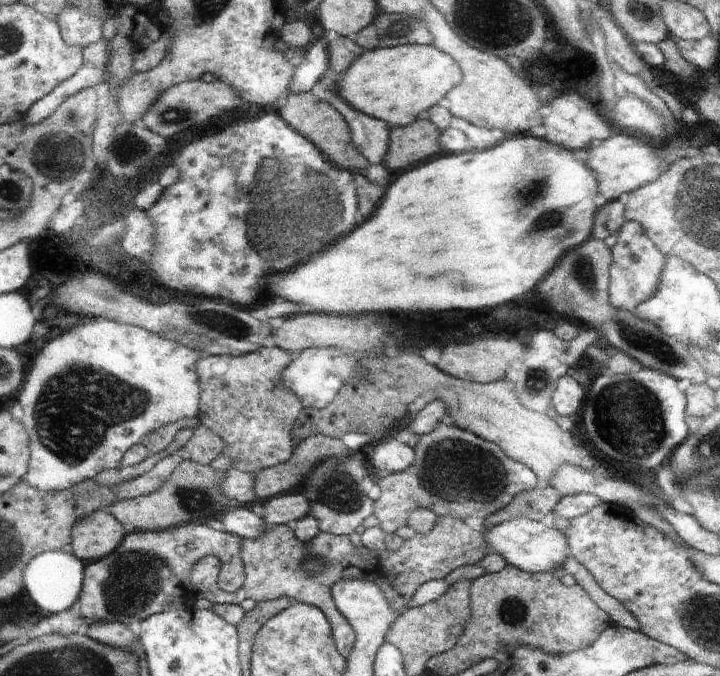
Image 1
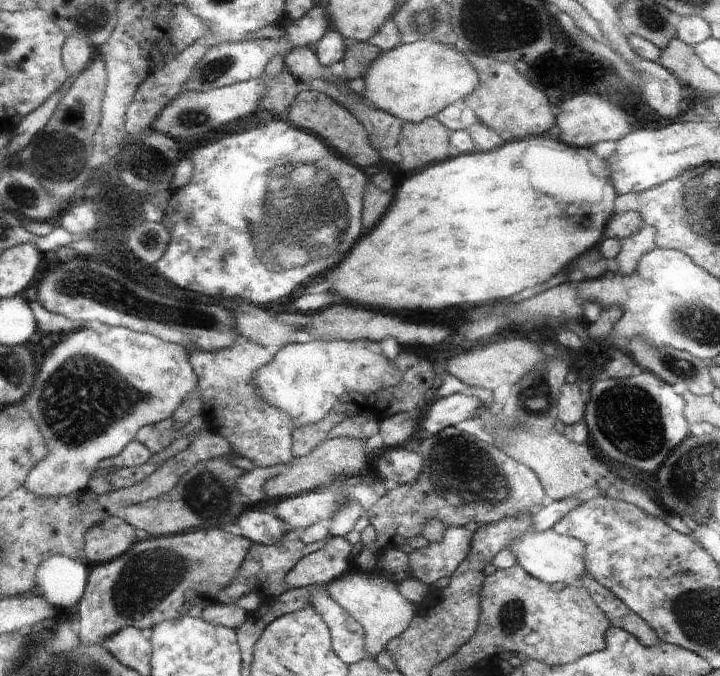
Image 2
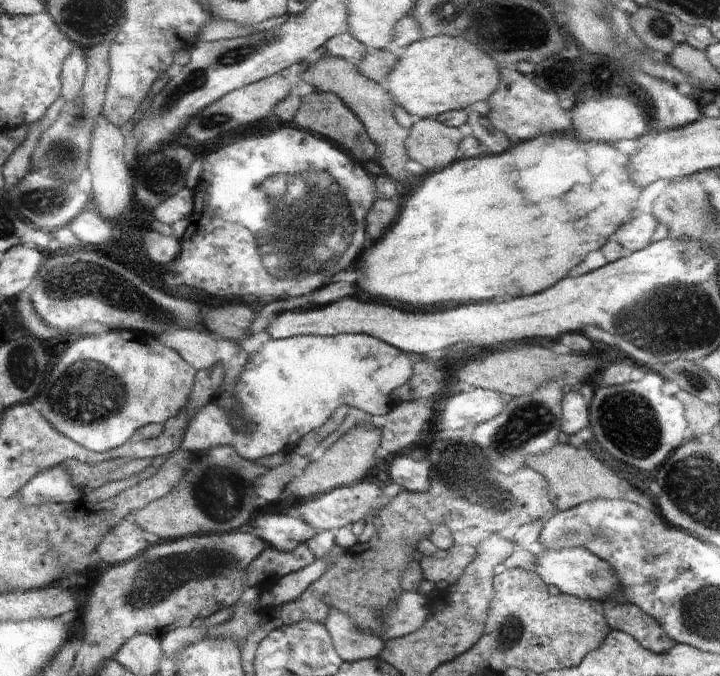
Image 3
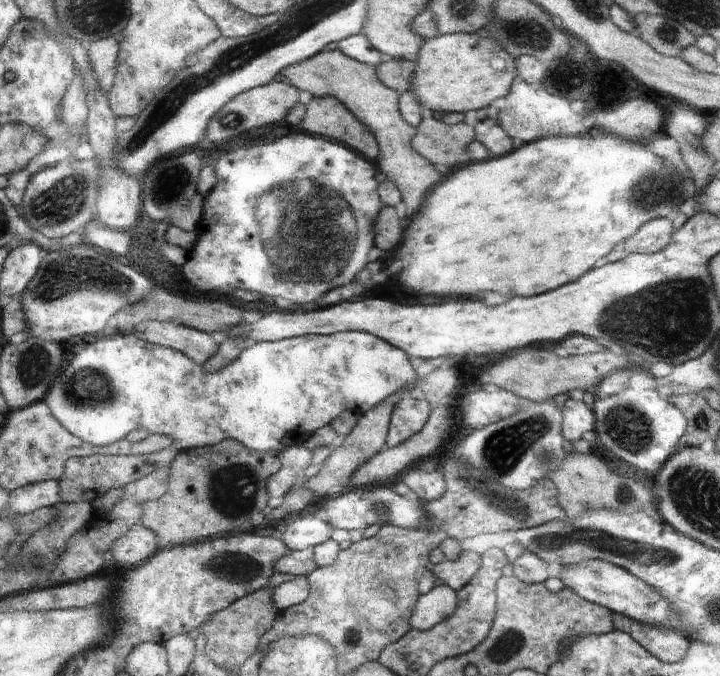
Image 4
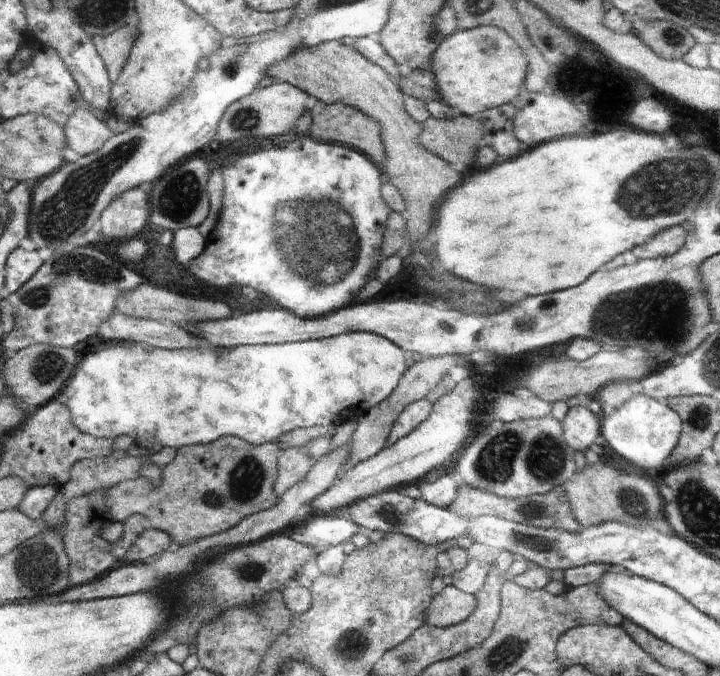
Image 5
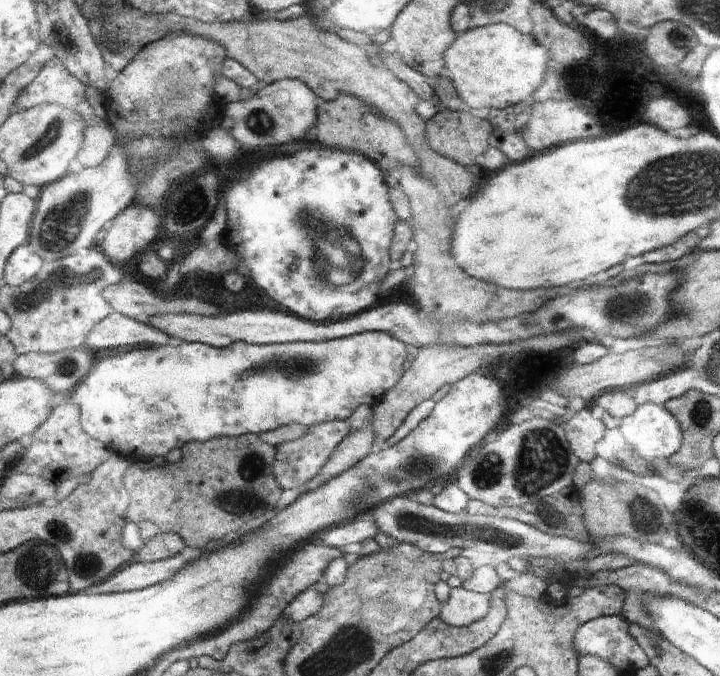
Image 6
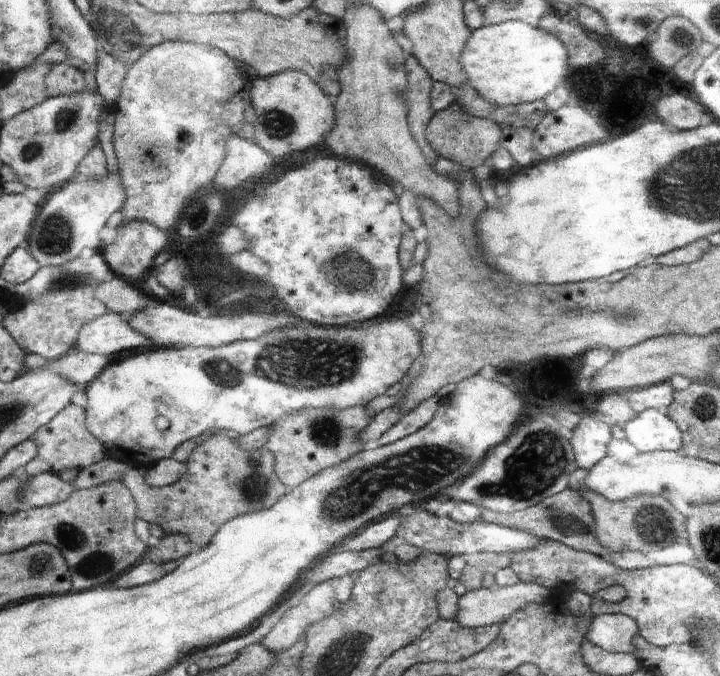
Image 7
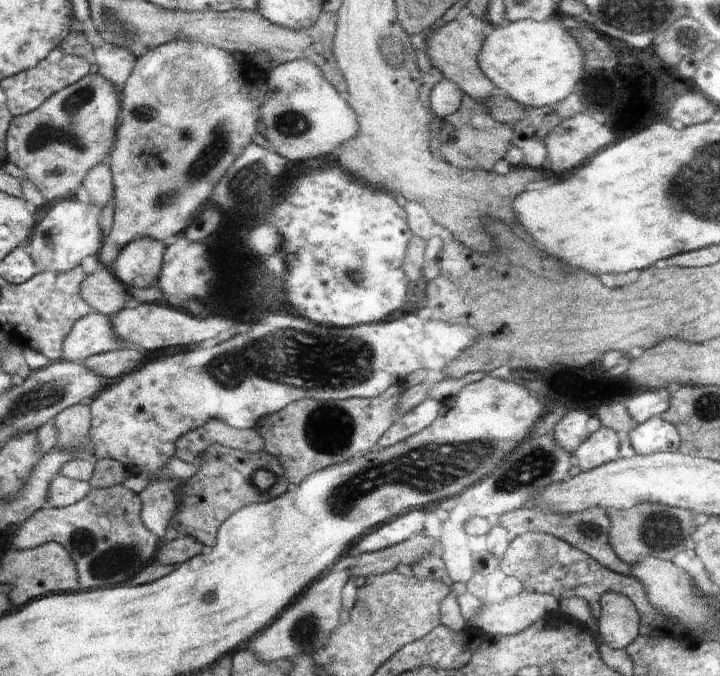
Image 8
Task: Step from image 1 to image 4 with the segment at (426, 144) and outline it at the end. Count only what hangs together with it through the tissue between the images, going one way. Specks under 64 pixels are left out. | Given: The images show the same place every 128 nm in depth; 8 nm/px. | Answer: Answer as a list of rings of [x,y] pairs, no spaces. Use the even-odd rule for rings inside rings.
[[[437,115],[424,116],[417,130],[411,141],[415,150],[428,162],[452,170],[460,164],[460,154],[475,141],[475,128],[472,130],[465,122],[456,125],[442,122]]]

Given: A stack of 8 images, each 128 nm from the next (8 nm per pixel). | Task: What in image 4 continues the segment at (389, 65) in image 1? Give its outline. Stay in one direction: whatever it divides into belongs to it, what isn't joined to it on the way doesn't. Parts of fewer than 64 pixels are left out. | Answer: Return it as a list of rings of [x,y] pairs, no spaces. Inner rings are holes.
[[[491,31],[446,33],[423,42],[412,88],[428,114],[467,113],[468,110],[489,107],[498,98],[508,96],[508,88],[518,76],[514,60],[494,40],[490,40],[494,35],[486,34],[486,38],[484,32]]]

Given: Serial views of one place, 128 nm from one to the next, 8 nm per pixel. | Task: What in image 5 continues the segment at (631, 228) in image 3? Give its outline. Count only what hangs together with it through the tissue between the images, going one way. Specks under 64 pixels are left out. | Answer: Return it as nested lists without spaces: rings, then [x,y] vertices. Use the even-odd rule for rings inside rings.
[[[672,226],[664,230],[664,234],[656,234],[652,242],[646,242],[644,246],[638,246],[632,250],[636,258],[660,258],[660,256],[672,256],[676,254],[686,240],[686,231],[682,226]]]

